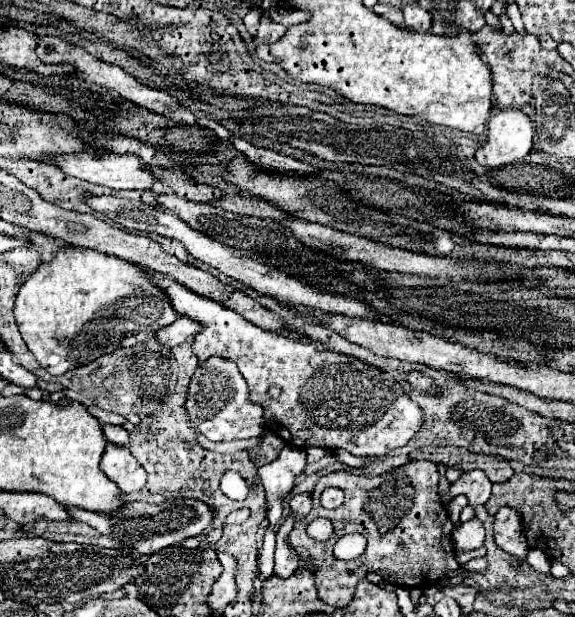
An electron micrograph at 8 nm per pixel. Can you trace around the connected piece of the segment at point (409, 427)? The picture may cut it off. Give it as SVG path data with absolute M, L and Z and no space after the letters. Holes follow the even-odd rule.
M150 273L152 281L158 281L158 285L164 287L164 291L170 295L170 301L174 303L174 309L180 315L188 315L190 319L198 319L204 325L204 331L196 335L194 339L194 353L200 361L206 361L212 355L226 355L228 359L234 359L238 363L238 369L242 371L242 377L248 381L250 389L250 399L260 403L264 407L264 419L266 427L280 435L290 447L298 449L308 449L312 445L324 447L324 449L346 449L352 455L388 455L392 449L406 445L414 433L422 427L424 423L424 413L422 409L406 395L392 395L392 385L382 385L380 387L380 371L376 367L370 367L368 363L362 363L360 359L352 355L344 355L338 351L328 351L320 349L310 341L300 341L288 335L278 335L270 333L266 329L260 329L246 321L242 315L238 315L232 309L226 309L224 305L206 299L188 287L180 285L178 281ZM276 385L282 389L282 395L278 399L268 397L268 387Z

